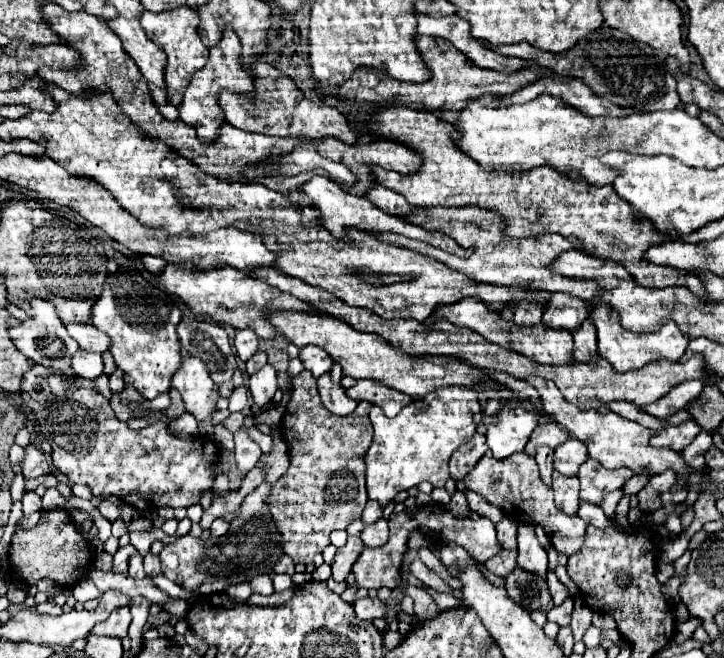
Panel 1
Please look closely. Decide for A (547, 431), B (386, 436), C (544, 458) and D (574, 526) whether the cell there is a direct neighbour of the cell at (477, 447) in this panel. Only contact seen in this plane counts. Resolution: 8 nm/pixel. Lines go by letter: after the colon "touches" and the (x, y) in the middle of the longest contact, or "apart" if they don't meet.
A: apart
B: touches (455, 450)
C: apart
D: touches (474, 465)

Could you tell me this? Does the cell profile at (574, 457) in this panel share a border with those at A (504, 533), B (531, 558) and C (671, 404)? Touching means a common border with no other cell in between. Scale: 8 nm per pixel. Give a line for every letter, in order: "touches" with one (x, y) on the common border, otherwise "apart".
A: apart
B: apart
C: apart

